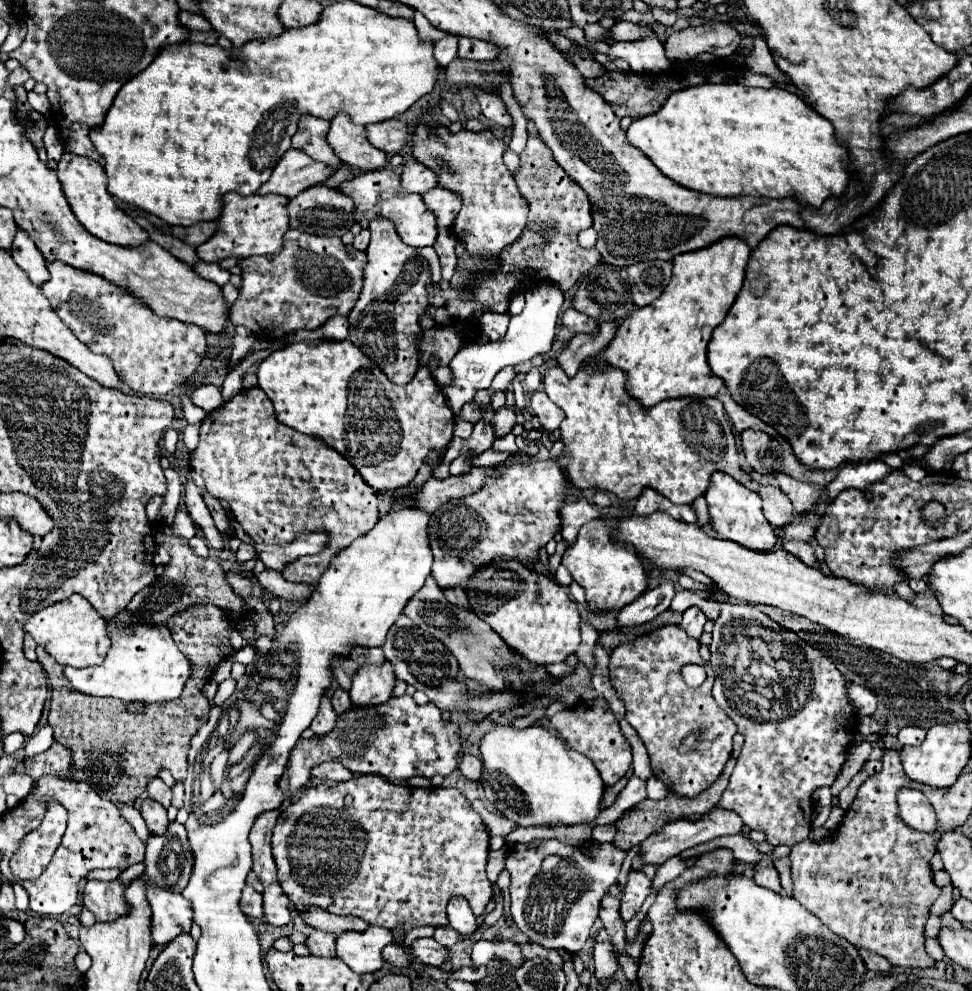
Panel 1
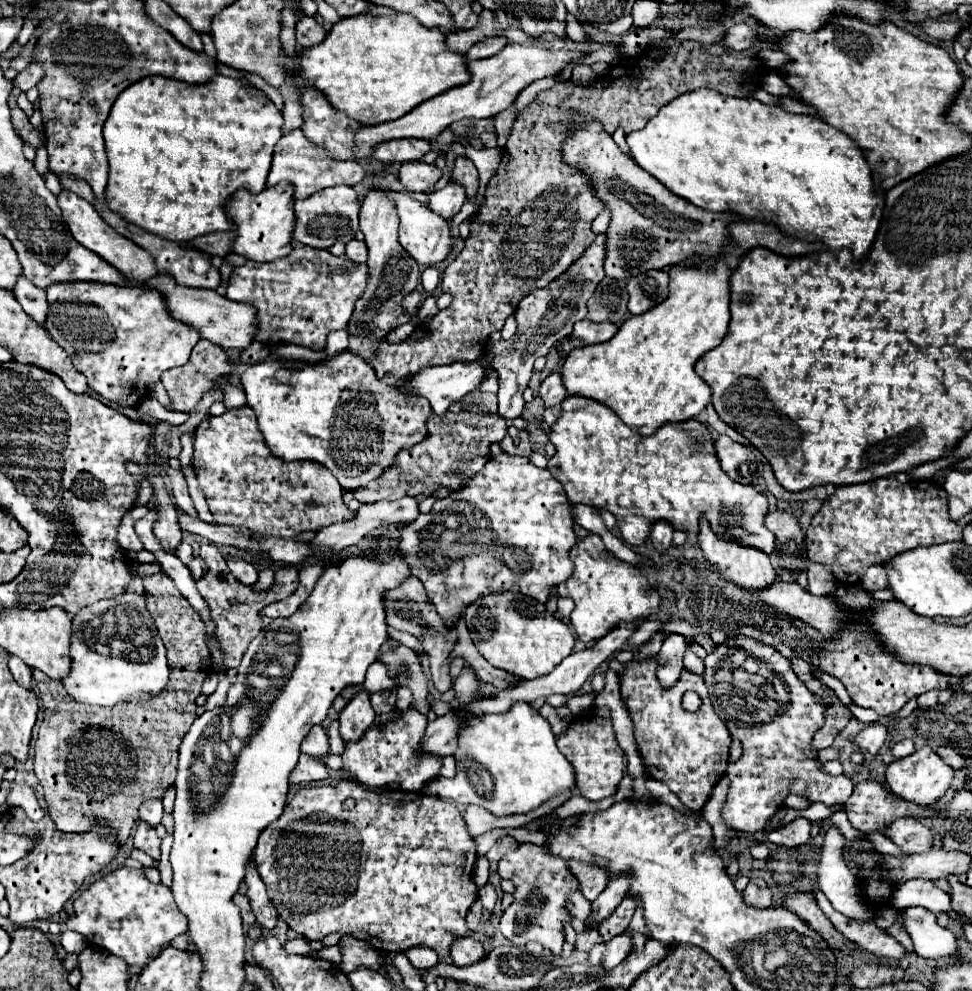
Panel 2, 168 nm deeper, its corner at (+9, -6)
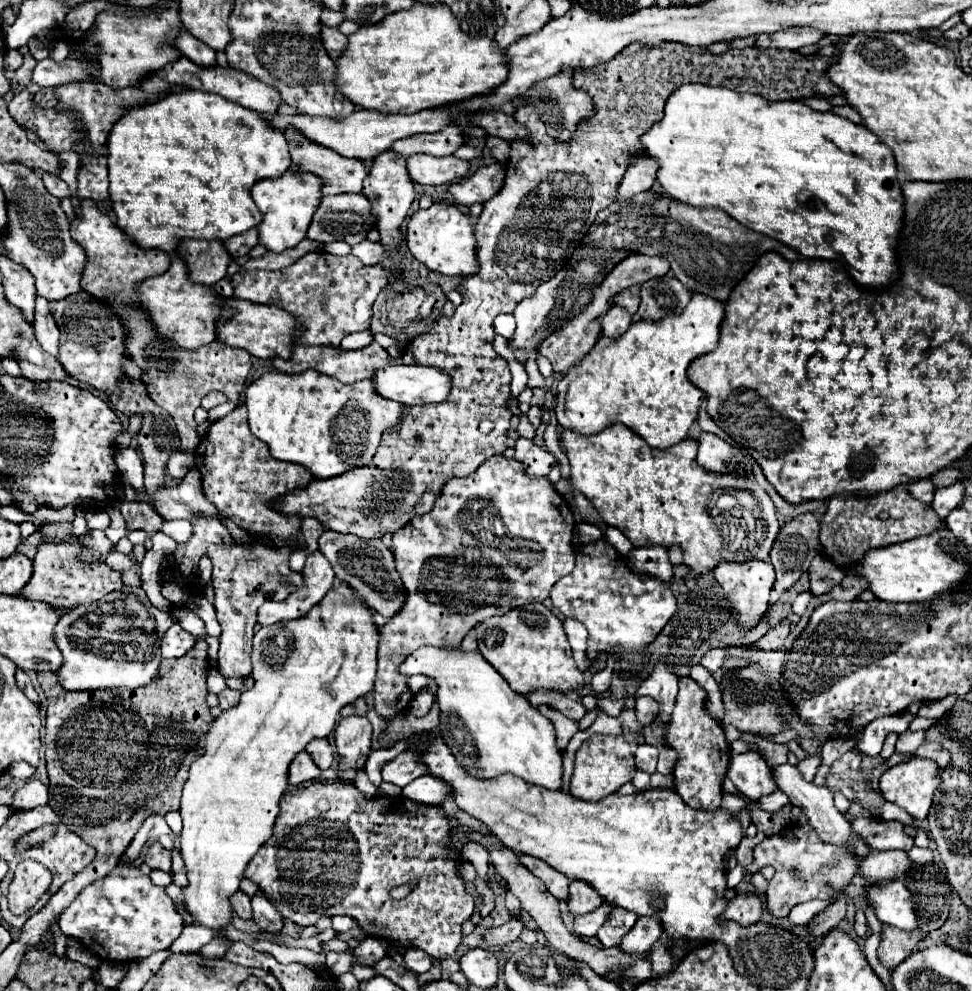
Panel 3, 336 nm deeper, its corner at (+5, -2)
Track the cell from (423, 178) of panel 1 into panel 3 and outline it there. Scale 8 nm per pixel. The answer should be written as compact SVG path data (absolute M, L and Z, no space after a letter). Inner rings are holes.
M416 154L408 158L408 172L420 186L442 186L466 178L468 162L456 156L434 158L428 154Z

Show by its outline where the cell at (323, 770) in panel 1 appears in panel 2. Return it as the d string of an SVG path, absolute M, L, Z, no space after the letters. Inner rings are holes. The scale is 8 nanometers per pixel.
M300 754L298 766L290 774L292 784L308 784L308 782L320 782L328 778L328 768L322 762L316 762L308 754Z

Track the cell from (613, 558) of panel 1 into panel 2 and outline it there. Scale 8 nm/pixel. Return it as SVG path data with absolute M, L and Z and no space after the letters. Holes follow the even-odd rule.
M590 532L576 542L570 550L570 560L574 562L574 572L564 584L558 586L558 596L568 596L574 600L576 608L570 614L570 622L582 642L602 638L606 630L622 620L632 622L648 618L660 606L658 592L648 584L640 568L612 556L598 534Z

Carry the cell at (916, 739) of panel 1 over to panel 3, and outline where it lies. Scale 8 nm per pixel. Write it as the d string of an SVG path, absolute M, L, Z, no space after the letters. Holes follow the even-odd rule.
M906 730L900 734L900 738L896 742L896 750L902 750L902 754L912 754L924 742L924 738L926 738L924 730L918 730L918 732Z

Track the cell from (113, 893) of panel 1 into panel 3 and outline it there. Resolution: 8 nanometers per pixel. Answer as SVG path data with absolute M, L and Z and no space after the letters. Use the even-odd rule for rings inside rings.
M128 864L116 866L106 878L86 886L76 900L62 910L58 924L68 938L78 940L110 962L134 962L156 950L166 950L184 928L184 920L168 894L154 886L138 868Z

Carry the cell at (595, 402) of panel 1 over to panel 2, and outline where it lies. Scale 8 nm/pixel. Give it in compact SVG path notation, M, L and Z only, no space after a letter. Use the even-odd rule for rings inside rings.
M566 396L560 406L562 414L548 434L550 442L556 446L556 454L548 458L548 470L564 484L572 504L590 504L612 512L620 522L618 528L626 542L642 544L650 534L650 522L666 518L680 530L686 530L688 540L696 544L698 518L706 516L714 532L738 538L738 542L746 542L750 546L758 546L766 554L774 552L776 536L764 526L764 514L768 512L766 494L728 478L720 466L712 432L706 424L698 422L696 418L686 422L666 422L656 430L656 434L642 436L636 434L636 430L630 430L618 418L618 414L614 414L614 410L602 402L584 396Z

